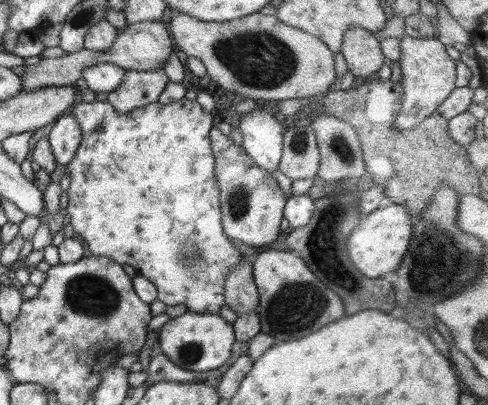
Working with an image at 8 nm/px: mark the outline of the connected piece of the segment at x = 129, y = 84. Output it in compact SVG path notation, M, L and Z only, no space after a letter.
M163 68L152 71L126 70L122 83L108 93L107 101L118 113L156 103L169 83Z

